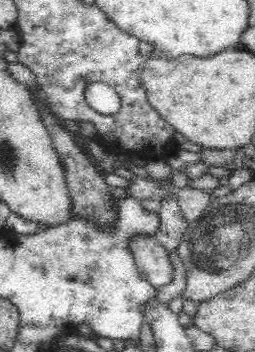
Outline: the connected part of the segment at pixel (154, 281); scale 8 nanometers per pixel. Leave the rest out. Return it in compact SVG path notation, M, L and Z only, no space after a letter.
M132 234L128 247L134 257L139 273L155 288L172 280L172 263L166 248L154 236Z

